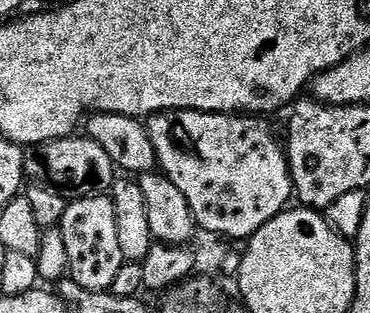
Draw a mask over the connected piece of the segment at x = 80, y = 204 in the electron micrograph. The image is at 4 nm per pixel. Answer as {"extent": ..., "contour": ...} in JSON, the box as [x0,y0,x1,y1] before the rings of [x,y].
{"extent":[57,194,124,291],"contour":[[[94,194],[68,201],[65,216],[57,228],[61,236],[65,236],[70,281],[81,284],[81,288],[86,290],[110,291],[113,280],[117,280],[117,272],[121,272],[124,264],[117,236],[117,212],[113,212],[111,197]]]}

